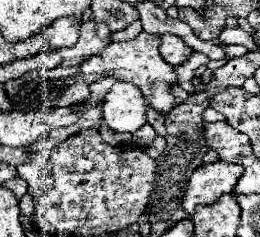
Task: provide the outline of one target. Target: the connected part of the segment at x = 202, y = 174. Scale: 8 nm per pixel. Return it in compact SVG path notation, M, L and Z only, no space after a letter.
M214 162L204 164L192 172L186 194L182 198L182 208L192 214L198 204L212 204L222 194L228 194L234 190L238 178L242 174L240 164L228 164L228 162Z

